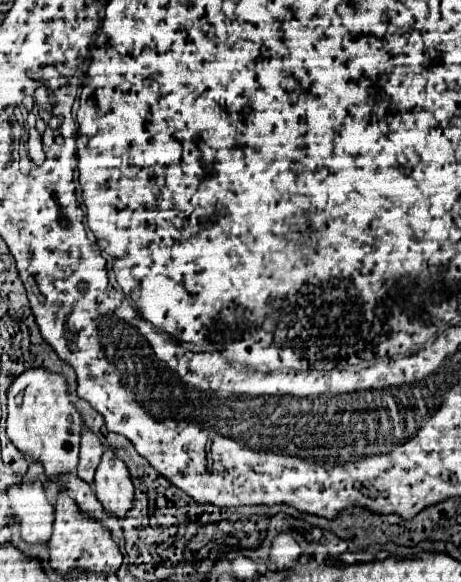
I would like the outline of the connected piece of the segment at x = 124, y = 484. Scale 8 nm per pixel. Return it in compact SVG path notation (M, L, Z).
M107 449L107 451L103 453L103 457L101 457L101 463L99 463L97 473L95 473L95 483L93 483L93 487L95 487L97 499L101 501L103 509L105 509L109 515L123 519L123 517L127 517L127 511L133 509L133 489L135 489L135 487L133 487L133 483L131 483L129 471L127 471L125 463L119 461L117 455L115 455L113 451L109 451L109 449Z

